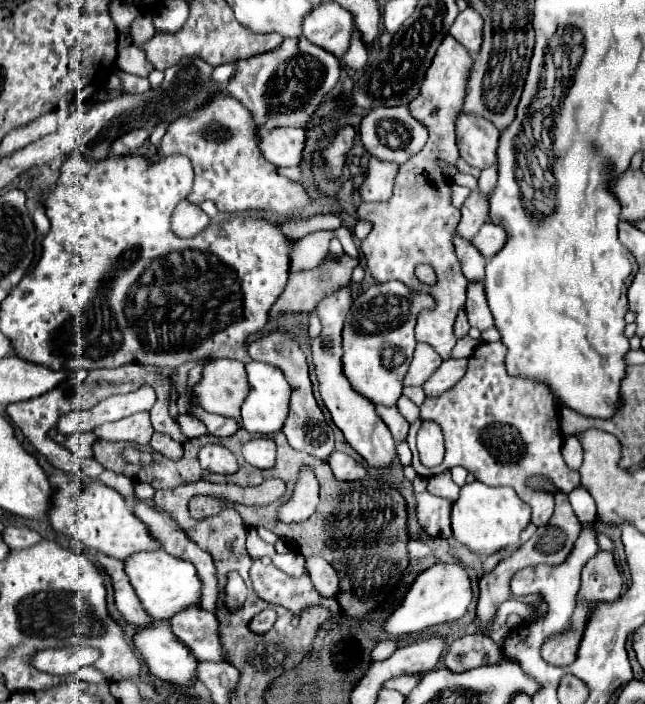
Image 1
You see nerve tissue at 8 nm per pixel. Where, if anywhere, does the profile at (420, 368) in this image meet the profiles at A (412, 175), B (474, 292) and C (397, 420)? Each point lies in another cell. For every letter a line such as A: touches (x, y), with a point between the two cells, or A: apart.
A: touches (432, 348)
B: apart
C: apart

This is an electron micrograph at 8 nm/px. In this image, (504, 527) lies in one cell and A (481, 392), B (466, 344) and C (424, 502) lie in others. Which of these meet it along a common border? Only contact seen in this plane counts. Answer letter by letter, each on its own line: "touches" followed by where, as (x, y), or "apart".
A: touches (513, 491)
B: apart
C: touches (450, 518)

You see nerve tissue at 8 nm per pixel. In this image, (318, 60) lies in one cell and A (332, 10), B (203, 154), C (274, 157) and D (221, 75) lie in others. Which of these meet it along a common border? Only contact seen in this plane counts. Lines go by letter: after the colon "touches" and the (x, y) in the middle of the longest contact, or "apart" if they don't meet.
A: touches (321, 47)
B: touches (244, 108)
C: touches (282, 126)
D: touches (232, 75)

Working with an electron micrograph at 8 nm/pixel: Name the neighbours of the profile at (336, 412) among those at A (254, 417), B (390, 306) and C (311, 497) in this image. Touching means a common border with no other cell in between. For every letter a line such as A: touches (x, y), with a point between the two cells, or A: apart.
A: apart
B: touches (341, 361)
C: apart

